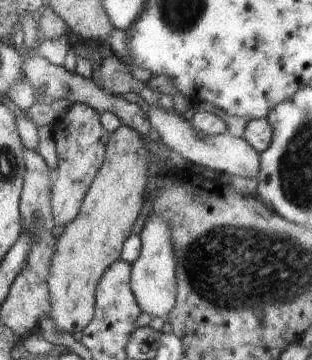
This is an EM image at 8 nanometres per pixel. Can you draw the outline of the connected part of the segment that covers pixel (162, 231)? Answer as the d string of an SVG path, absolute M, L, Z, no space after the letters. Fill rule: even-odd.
M151 214L140 233L142 243L138 260L130 271L130 290L136 304L148 316L166 318L176 304L176 269L171 232L166 217Z

